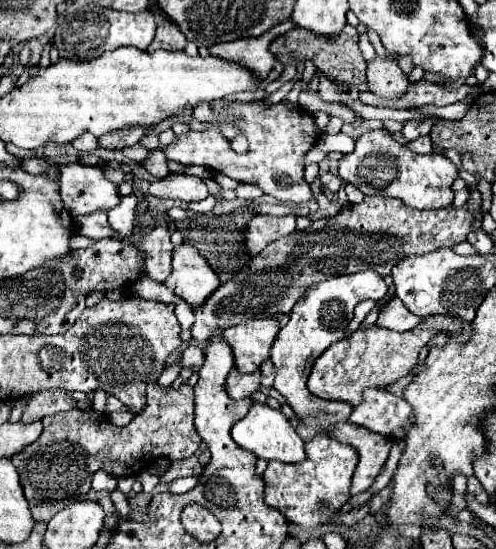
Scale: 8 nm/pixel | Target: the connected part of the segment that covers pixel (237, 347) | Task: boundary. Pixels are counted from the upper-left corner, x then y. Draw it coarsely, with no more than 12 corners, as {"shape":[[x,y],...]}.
{"shape":[[275,317],[223,331],[241,373],[269,357],[281,325]]}

